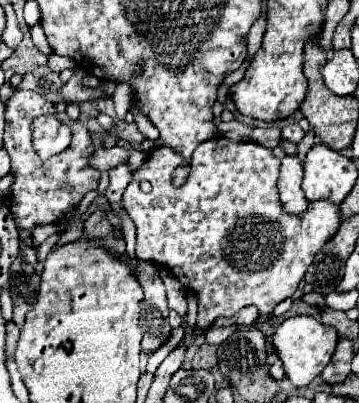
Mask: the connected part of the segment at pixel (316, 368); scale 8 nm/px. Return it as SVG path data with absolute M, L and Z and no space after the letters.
M293 316L287 318L273 334L273 346L283 362L285 374L293 386L307 386L315 376L323 372L327 362L331 360L335 346L339 342L339 334L333 326L325 326L311 316Z

